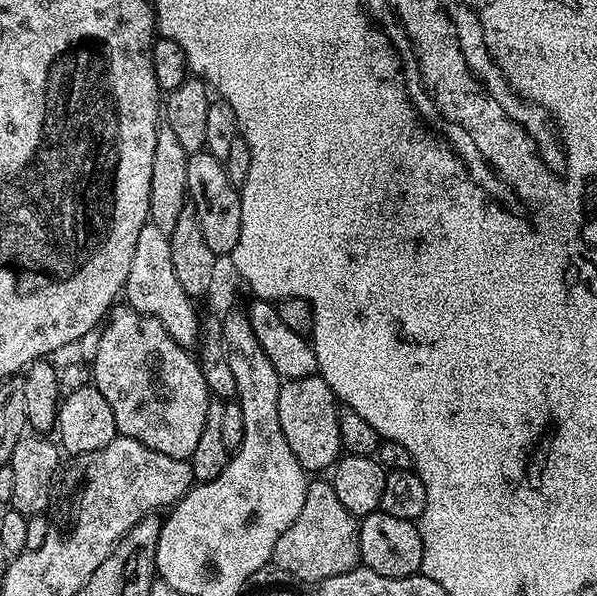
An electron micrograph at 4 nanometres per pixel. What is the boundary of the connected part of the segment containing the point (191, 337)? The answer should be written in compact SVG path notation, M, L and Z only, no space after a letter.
M151 222L146 223L139 233L139 242L135 244L135 257L131 257L131 273L127 273L123 299L139 314L158 319L163 329L167 329L167 333L175 337L180 347L193 349L198 346L201 319L193 308L194 300L175 277L175 268L171 266L169 236L163 233L163 229L155 229Z

